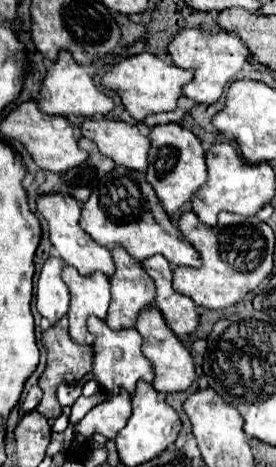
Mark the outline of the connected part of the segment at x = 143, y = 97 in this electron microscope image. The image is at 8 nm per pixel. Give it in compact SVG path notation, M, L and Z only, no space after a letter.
M138 53L112 65L112 69L102 75L102 85L106 89L112 89L116 95L120 95L124 109L136 121L144 121L144 117L150 113L174 111L178 97L182 95L182 87L192 81L192 75L194 73L190 73L190 69L180 69L172 63L166 63L158 55Z

